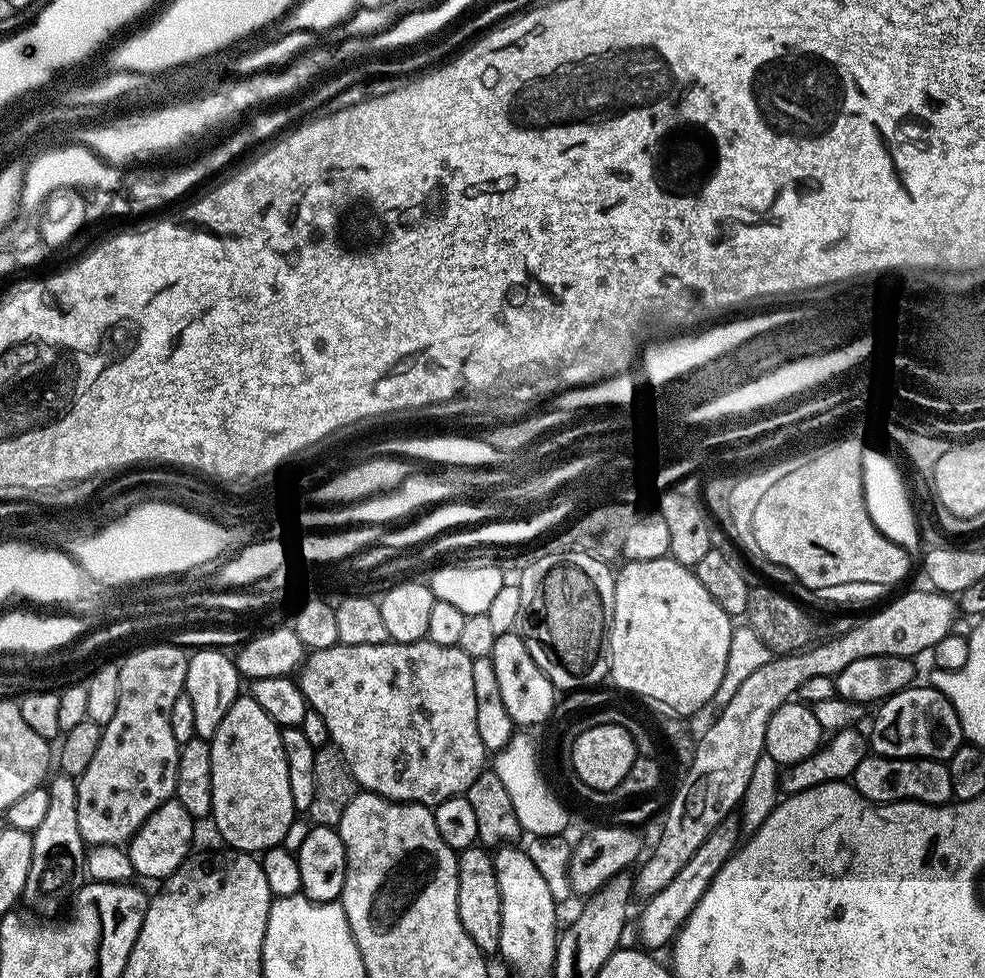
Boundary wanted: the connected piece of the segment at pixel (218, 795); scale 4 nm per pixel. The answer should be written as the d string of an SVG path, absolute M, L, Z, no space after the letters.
M250 694L238 696L210 738L212 822L215 822L224 844L236 851L258 854L279 847L288 834L292 816L297 815L294 798L290 798L290 774L282 746L281 727L274 723Z

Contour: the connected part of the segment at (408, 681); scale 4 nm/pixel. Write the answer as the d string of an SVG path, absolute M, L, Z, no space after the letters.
M425 638L413 644L367 644L366 646L350 646L336 643L333 648L317 648L303 661L298 672L298 683L302 694L308 699L311 711L320 715L322 722L326 722L328 739L344 756L353 780L365 792L373 792L376 796L383 796L385 800L397 802L411 802L435 806L446 802L455 796L467 793L469 786L485 771L484 756L486 750L482 746L482 738L478 738L478 706L474 702L474 670L473 657L464 653L463 648L457 646L438 646L435 639Z

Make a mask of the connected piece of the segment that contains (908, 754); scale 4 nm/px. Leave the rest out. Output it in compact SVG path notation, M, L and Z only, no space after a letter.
M916 687L903 688L875 709L877 712L876 721L872 724L872 740L870 736L871 751L878 756L897 756L903 760L919 758L948 762L965 743L958 714L937 688Z

